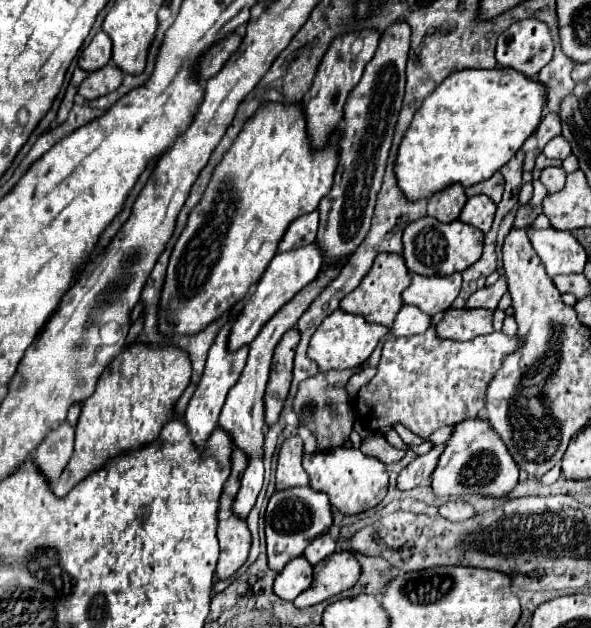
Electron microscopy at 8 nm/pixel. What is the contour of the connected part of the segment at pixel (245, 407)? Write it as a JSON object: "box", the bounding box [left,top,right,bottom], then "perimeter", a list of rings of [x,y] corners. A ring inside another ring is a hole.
{"box":[219,256,349,518],"perimeter":[[[343,256],[343,258],[327,264],[313,282],[309,282],[303,290],[299,290],[285,306],[281,306],[277,310],[277,314],[271,320],[267,320],[267,324],[263,324],[263,330],[259,332],[259,336],[249,344],[249,358],[247,358],[247,364],[245,364],[245,368],[243,368],[239,380],[237,380],[237,384],[227,394],[225,406],[223,406],[221,416],[219,416],[219,426],[223,426],[233,436],[233,444],[237,448],[241,448],[247,454],[247,460],[249,460],[247,470],[245,470],[243,480],[241,480],[239,494],[237,494],[237,498],[233,502],[233,508],[231,508],[241,518],[247,518],[247,514],[251,512],[251,508],[255,504],[255,498],[257,498],[257,494],[261,490],[261,484],[263,484],[263,430],[265,430],[265,400],[263,400],[263,396],[265,396],[265,384],[267,384],[267,378],[269,378],[273,350],[275,350],[277,342],[281,340],[281,336],[297,324],[299,316],[323,292],[323,288],[339,276],[347,258],[349,256]]]}

